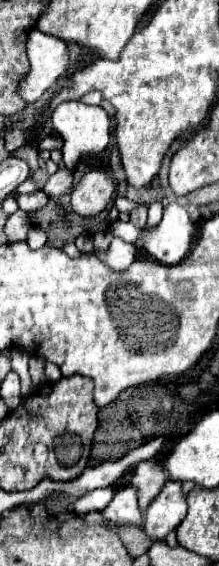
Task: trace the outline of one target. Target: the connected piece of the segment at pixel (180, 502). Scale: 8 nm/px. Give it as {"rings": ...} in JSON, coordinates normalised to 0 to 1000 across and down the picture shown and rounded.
{"rings":[[[758,852],[740,869],[694,883],[667,915],[658,940],[694,954],[758,954],[758,947],[840,919],[849,880],[822,866],[822,852]]]}

